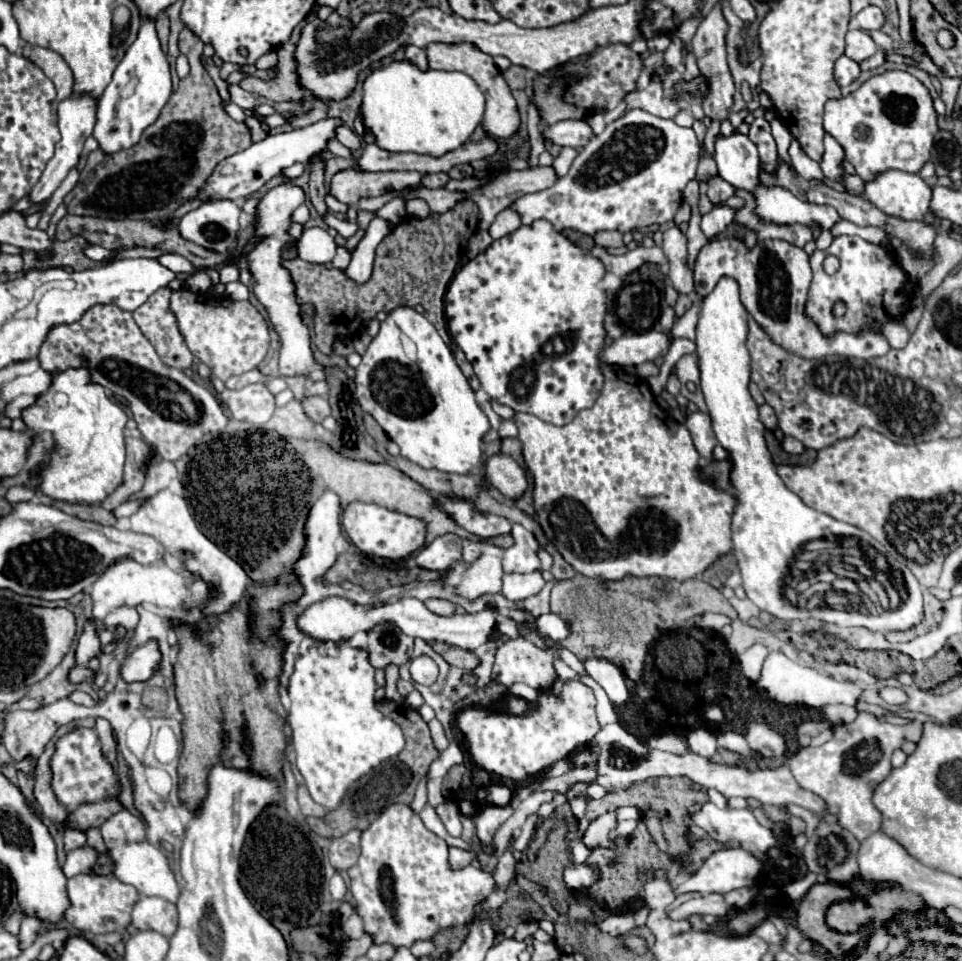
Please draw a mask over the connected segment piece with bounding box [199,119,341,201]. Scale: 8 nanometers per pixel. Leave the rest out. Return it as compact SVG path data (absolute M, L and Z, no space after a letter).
M321 119L309 127L303 127L303 129L293 129L289 133L279 133L279 135L267 135L267 139L253 143L249 149L223 159L215 167L211 181L207 181L205 189L201 189L199 197L203 201L209 201L209 199L231 199L231 201L235 201L235 199L243 199L243 197L255 193L271 177L279 175L279 169L289 167L293 163L307 163L315 153L325 151L327 141L335 137L335 127L339 123L341 123L339 119Z

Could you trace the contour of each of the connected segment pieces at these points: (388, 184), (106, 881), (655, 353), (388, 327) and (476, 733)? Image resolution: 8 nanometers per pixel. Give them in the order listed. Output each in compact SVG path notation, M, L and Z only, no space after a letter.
M355 167L339 171L331 179L331 195L341 203L355 205L361 197L379 197L389 189L401 191L405 187L421 185L419 171L387 171L387 173L359 173Z
M75 875L67 881L69 909L65 919L81 933L111 933L121 931L131 923L131 911L137 903L137 889L121 883L115 875Z
M657 329L639 335L625 335L601 349L601 363L619 367L639 365L643 361L653 361L665 355L669 351L669 345L669 339Z
M395 309L381 323L379 335L363 353L361 365L355 369L357 399L363 411L369 411L381 429L401 449L401 457L417 463L423 469L437 469L443 473L473 473L481 463L483 437L491 429L487 415L481 411L475 391L459 369L451 349L439 337L437 329L415 309Z
M563 681L563 695L545 689L531 703L525 715L512 715L494 709L471 707L459 715L459 729L465 733L473 761L489 773L509 775L515 781L525 781L529 775L551 767L555 761L565 759L577 747L589 745L599 733L595 715L595 693L583 681Z

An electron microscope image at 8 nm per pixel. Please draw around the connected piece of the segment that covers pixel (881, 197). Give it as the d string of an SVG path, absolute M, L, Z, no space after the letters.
M891 169L887 173L881 173L875 181L865 183L865 195L883 213L895 215L895 217L905 219L905 221L933 223L937 219L935 213L931 211L931 205L929 205L931 203L931 197L933 197L933 191L931 191L929 183L925 183L915 173L903 173L903 171L897 171L897 169Z

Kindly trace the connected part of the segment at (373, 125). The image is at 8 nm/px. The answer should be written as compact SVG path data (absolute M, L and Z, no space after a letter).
M409 59L391 61L389 65L373 69L363 81L363 123L375 137L375 143L391 153L419 153L429 157L443 157L461 147L473 131L481 125L485 113L485 95L479 85L461 71L421 71Z

